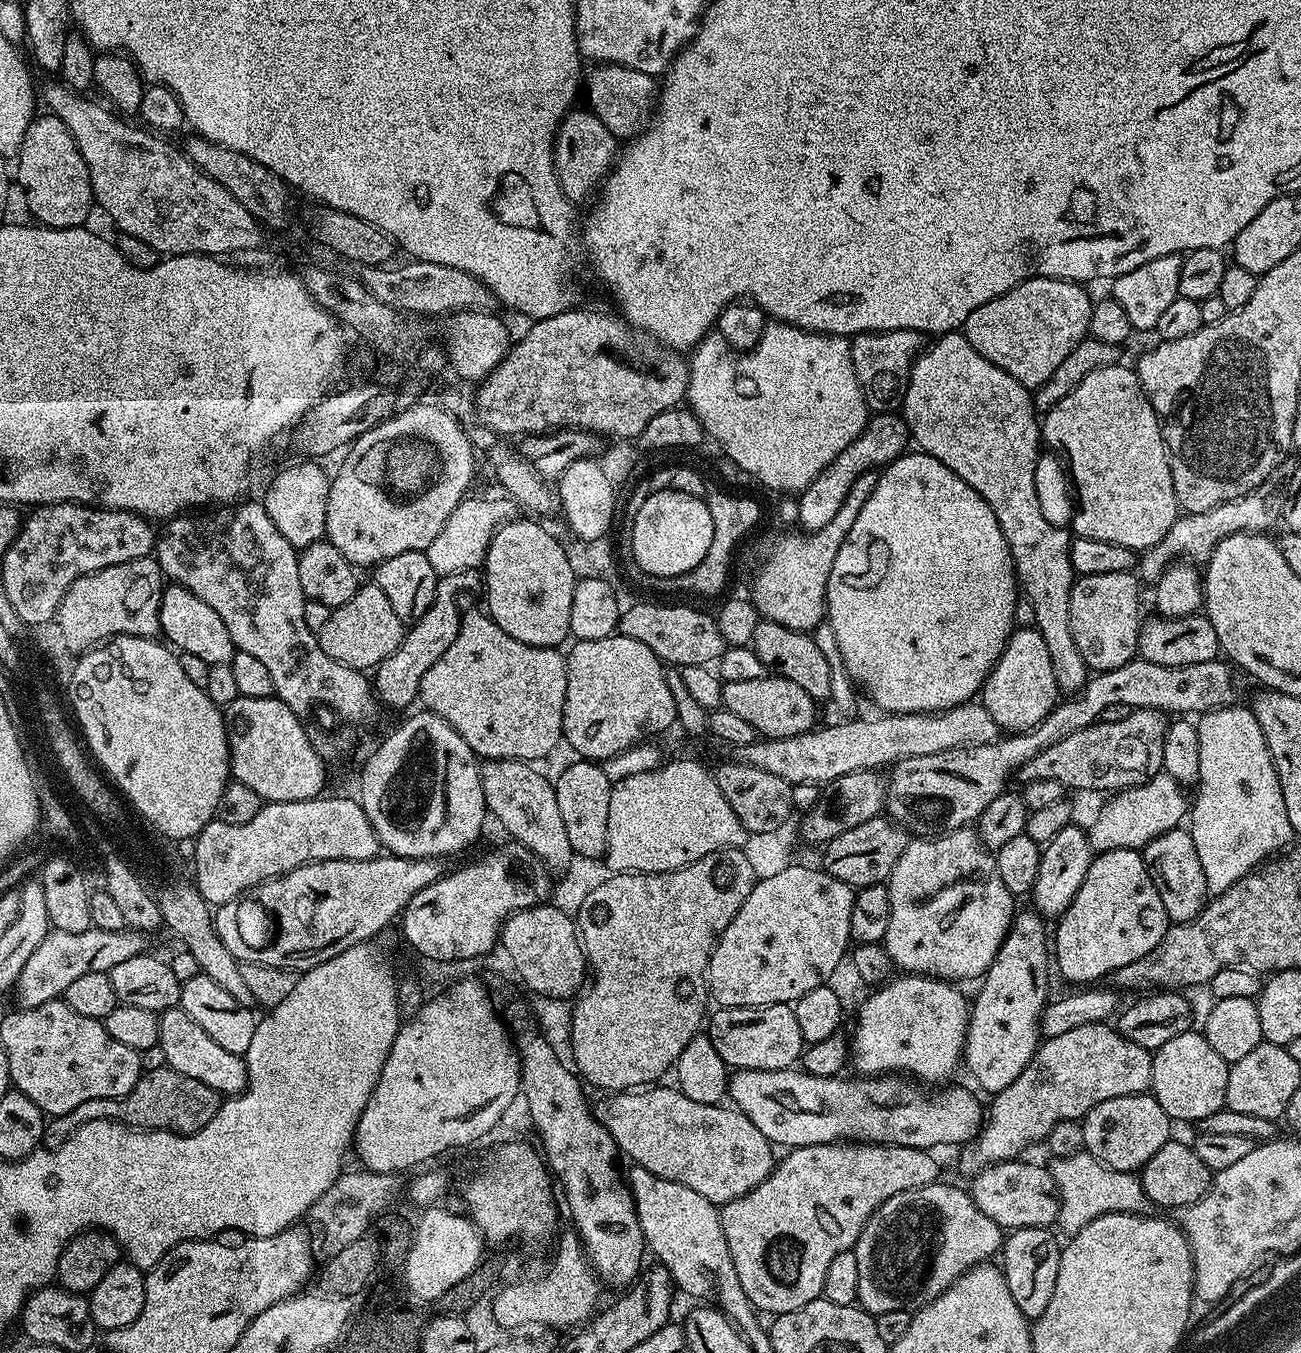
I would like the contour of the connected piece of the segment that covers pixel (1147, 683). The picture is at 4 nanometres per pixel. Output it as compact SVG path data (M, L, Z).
M1133 658L1130 662L1126 662L1126 666L1118 666L1114 670L1109 672L1097 672L1089 675L1088 681L1085 682L1083 688L1079 689L1077 700L1065 699L1063 702L1057 703L1050 714L1046 714L1046 718L1042 718L1042 722L1037 724L1035 729L1031 732L1025 732L1023 734L1008 734L1003 738L997 738L989 742L989 744L979 744L973 748L955 748L954 750L942 750L938 754L926 754L925 756L915 756L914 758L906 758L905 760L898 760L895 764L891 765L890 772L892 772L892 780L890 776L890 787L888 790L888 798L886 801L886 812L891 819L895 820L905 832L911 834L916 838L927 838L930 836L939 836L941 832L953 832L956 828L962 828L965 826L975 825L976 821L980 819L982 810L986 810L986 806L990 806L990 802L994 798L998 798L1009 787L1008 775L1015 773L1019 768L1026 763L1030 758L1034 758L1034 754L1038 754L1042 750L1046 750L1046 746L1054 746L1054 742L1062 742L1062 738L1066 738L1070 734L1074 734L1078 730L1090 727L1091 724L1097 723L1103 717L1104 712L1108 708L1116 707L1119 704L1126 706L1131 710L1138 708L1154 708L1159 712L1165 714L1192 714L1188 712L1196 712L1195 714L1203 714L1205 712L1212 712L1215 708L1227 708L1235 705L1236 700L1236 680L1232 677L1233 669L1229 667L1223 659L1217 658L1210 662L1194 662L1190 666L1158 666L1154 662L1143 658Z

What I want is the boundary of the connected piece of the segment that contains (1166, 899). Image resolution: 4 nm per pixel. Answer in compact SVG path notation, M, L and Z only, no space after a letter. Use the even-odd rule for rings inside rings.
M1187 827L1171 828L1168 832L1158 834L1142 850L1144 865L1152 875L1154 886L1162 898L1162 906L1166 910L1172 924L1181 924L1199 916L1210 897L1206 886L1206 874L1202 870L1202 862L1198 862L1198 850L1194 850L1194 838Z

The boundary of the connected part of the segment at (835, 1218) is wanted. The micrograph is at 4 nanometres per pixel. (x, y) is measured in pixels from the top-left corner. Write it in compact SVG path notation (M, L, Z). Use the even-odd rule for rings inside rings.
M839 1142L793 1148L787 1155L754 1190L720 1208L722 1234L726 1234L726 1246L730 1246L738 1282L742 1282L746 1298L761 1313L798 1310L806 1302L821 1299L830 1262L834 1262L838 1253L855 1249L874 1210L902 1190L921 1188L941 1179L933 1153L910 1146Z

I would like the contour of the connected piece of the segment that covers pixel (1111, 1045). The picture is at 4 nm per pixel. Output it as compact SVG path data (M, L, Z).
M1111 1023L1087 1024L1067 1034L1049 1036L1032 1061L1006 1090L991 1097L986 1119L968 1149L968 1160L979 1170L1001 1160L1014 1160L1035 1140L1043 1141L1059 1120L1079 1121L1106 1098L1139 1096L1152 1086L1152 1052L1130 1042Z

